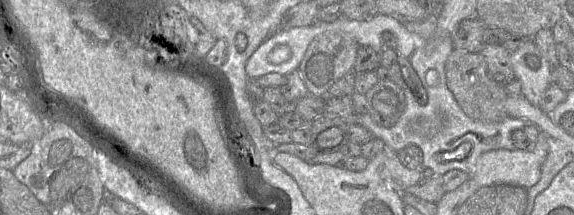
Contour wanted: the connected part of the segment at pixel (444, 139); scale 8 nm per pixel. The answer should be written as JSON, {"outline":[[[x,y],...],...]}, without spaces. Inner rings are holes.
{"outline":[[[427,17],[421,21],[403,24],[423,40],[423,44],[409,58],[398,56],[388,69],[389,80],[404,90],[405,110],[398,122],[390,128],[376,124],[368,113],[360,115],[359,124],[368,129],[373,137],[381,139],[389,151],[398,152],[410,145],[420,148],[422,166],[433,170],[434,177],[443,176],[449,170],[461,170],[471,177],[481,154],[499,149],[515,151],[511,139],[512,133],[516,130],[523,130],[532,123],[525,119],[512,117],[494,123],[482,123],[469,118],[460,108],[446,84],[445,62],[454,49],[451,37],[445,37],[442,40],[434,39],[436,18]],[[429,70],[435,70],[437,74],[437,83],[434,86],[426,83],[425,76]],[[430,116],[442,117],[442,128],[437,134],[433,137],[423,137],[412,132],[411,121],[413,119]],[[464,143],[471,145],[471,152],[467,158],[464,160],[447,160],[445,158],[446,152],[454,151]]]}

